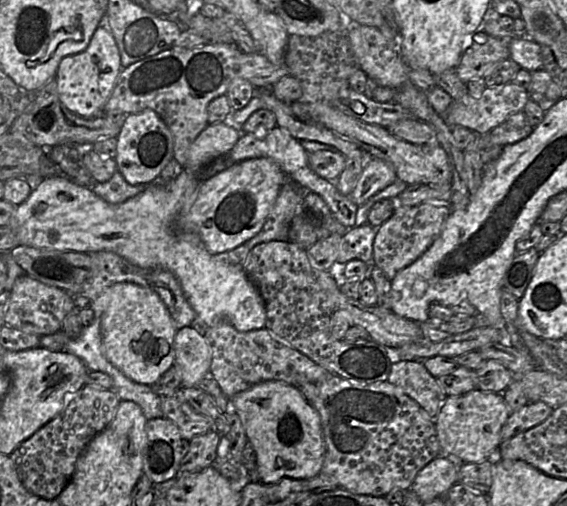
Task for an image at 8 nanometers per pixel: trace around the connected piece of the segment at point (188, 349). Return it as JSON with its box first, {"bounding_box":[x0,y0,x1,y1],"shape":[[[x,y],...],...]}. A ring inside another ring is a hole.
{"bounding_box":[174,326,212,387],"shape":[[[190,326],[177,329],[174,338],[175,365],[181,372],[181,386],[198,387],[209,375],[212,352],[204,335]]]}

